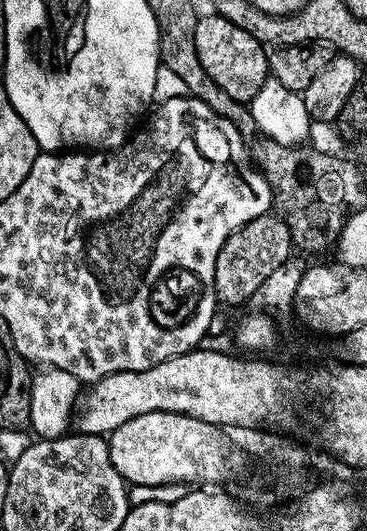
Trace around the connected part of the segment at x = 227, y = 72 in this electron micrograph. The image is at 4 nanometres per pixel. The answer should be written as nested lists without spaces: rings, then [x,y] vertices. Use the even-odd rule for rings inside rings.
[[[199,16],[196,23],[196,51],[200,55],[200,67],[208,71],[212,83],[216,83],[220,91],[228,91],[228,95],[237,101],[251,101],[268,79],[268,53],[262,42],[248,35],[244,27],[236,27],[236,23],[226,17]]]

